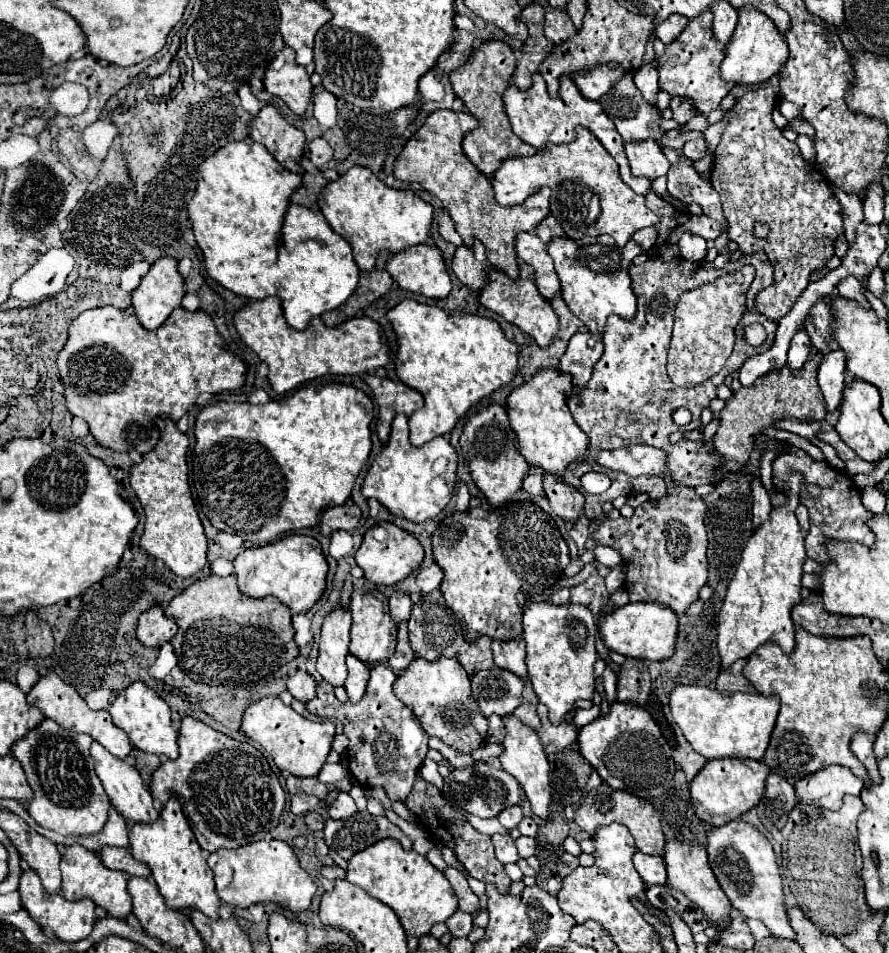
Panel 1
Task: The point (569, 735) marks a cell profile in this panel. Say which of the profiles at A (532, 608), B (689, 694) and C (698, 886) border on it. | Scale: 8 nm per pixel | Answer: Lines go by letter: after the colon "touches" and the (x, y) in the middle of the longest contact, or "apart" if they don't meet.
A: touches (548, 714)
B: apart
C: apart

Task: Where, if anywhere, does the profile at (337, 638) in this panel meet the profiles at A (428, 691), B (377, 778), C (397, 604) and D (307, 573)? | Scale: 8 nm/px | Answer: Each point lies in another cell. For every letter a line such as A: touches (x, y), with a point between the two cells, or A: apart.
A: apart
B: touches (329, 683)
C: apart
D: apart

